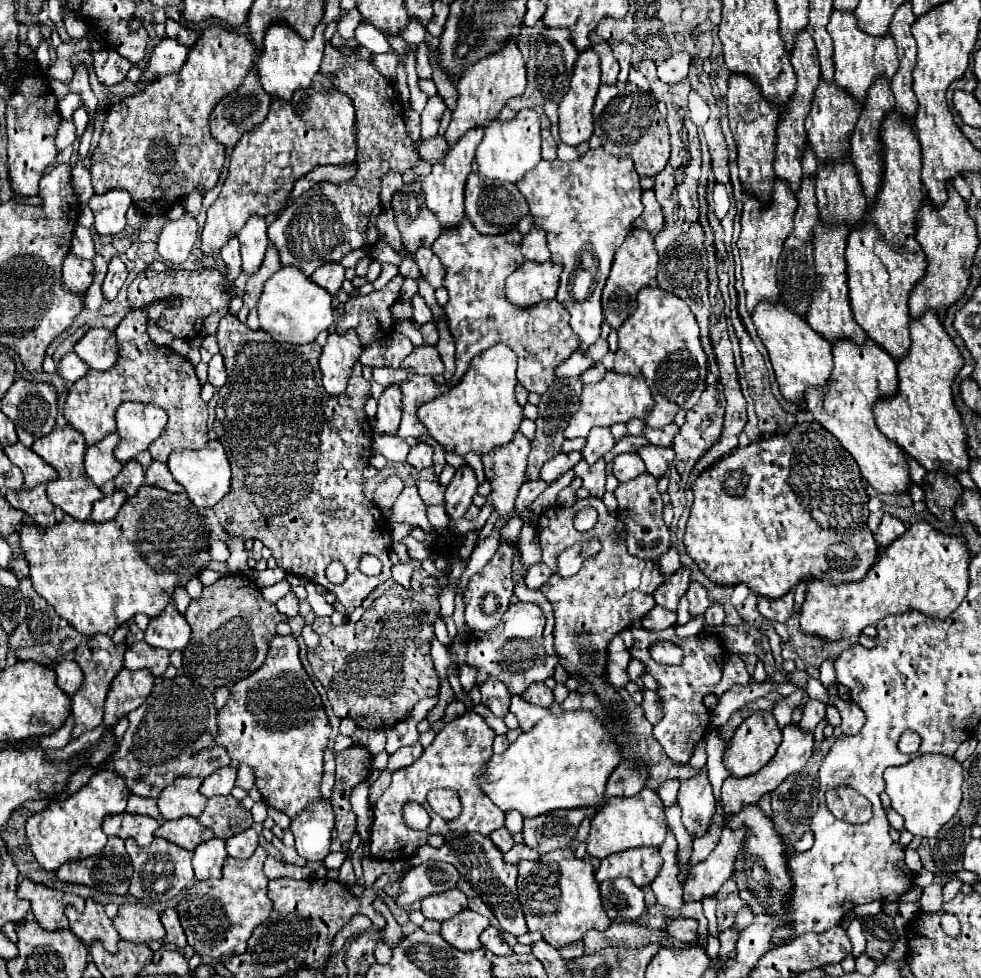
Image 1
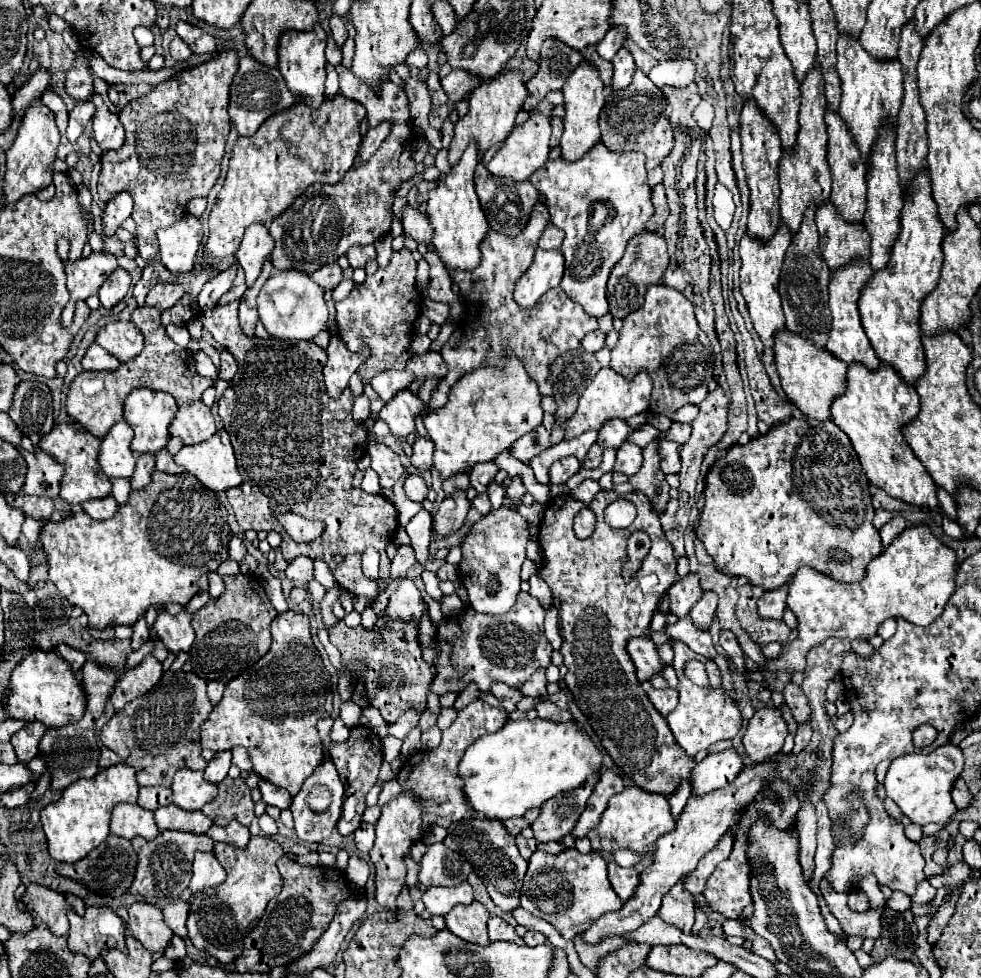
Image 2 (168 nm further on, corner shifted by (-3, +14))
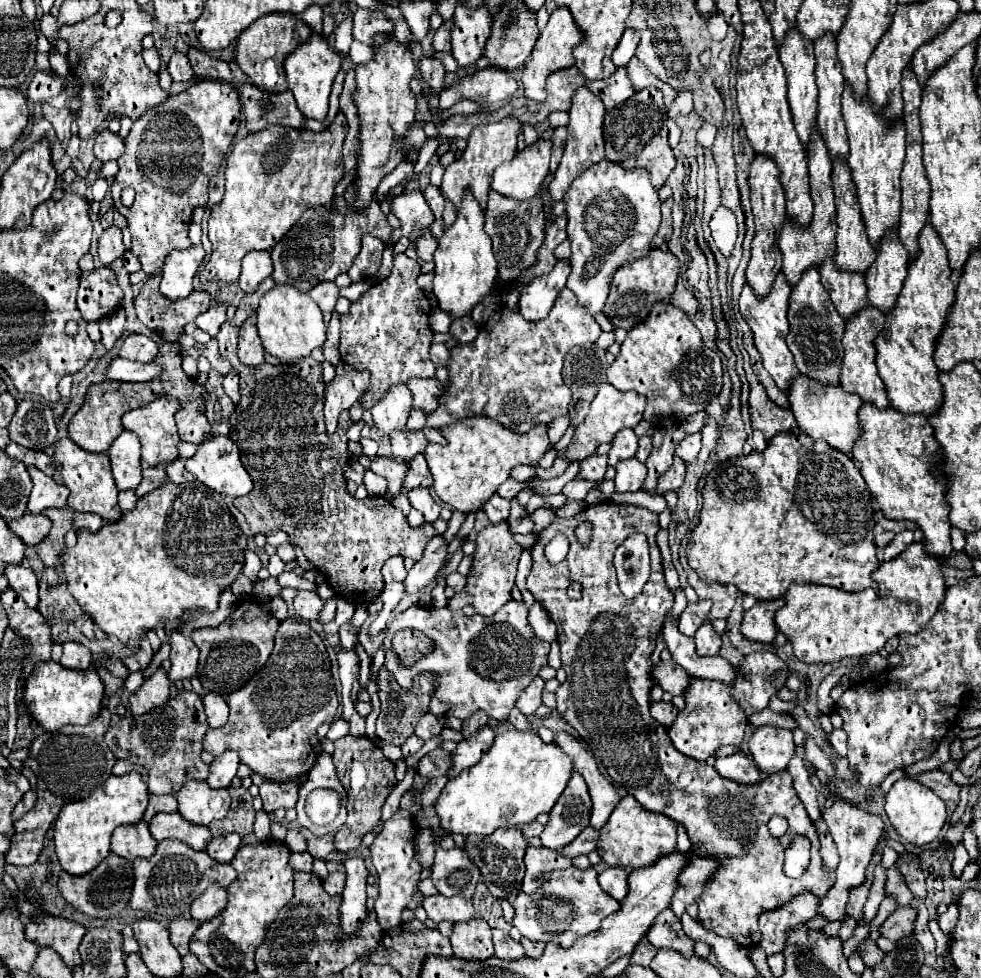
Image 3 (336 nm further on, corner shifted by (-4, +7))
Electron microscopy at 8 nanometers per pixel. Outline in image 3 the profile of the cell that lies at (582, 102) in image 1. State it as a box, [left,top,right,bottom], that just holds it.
[549,87,605,201]

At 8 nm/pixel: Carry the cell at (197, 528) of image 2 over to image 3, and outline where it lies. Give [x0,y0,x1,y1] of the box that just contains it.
[63,481,247,645]

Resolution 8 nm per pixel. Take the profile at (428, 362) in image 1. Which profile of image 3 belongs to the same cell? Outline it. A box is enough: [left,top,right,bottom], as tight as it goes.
[407,377,443,415]

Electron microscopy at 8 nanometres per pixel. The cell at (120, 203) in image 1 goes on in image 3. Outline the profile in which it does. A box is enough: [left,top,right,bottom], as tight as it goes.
[99,227,125,267]

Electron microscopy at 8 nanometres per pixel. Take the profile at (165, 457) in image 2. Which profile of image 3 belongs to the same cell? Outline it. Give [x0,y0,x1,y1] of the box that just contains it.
[165,459,195,483]

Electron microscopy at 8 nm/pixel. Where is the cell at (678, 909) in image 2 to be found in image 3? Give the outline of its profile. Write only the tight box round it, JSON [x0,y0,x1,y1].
[645,909,693,959]

